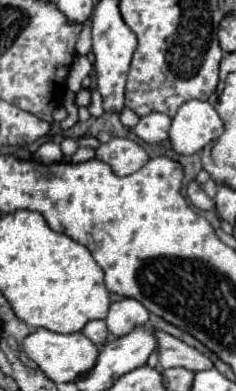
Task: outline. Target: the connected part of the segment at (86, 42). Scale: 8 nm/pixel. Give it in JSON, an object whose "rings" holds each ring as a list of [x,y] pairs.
{"rings":[[[88,20],[88,22],[84,22],[84,28],[82,28],[78,44],[76,44],[78,54],[88,54],[90,52],[90,32],[92,32],[92,22]]]}

